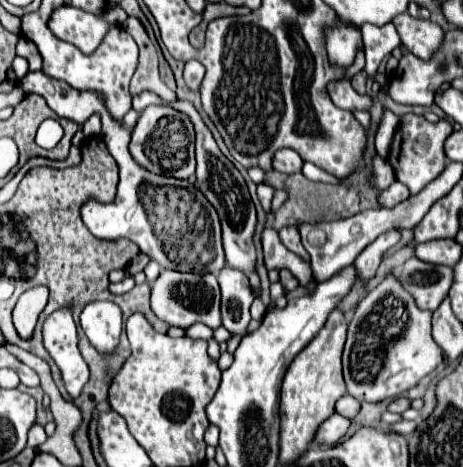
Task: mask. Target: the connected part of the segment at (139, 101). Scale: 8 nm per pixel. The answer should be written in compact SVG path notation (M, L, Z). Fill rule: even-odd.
M149 91L133 97L133 109L135 109L135 111L143 111L143 109L149 107L149 105L161 105L161 103L163 103L163 101L161 101L155 93L149 93Z

